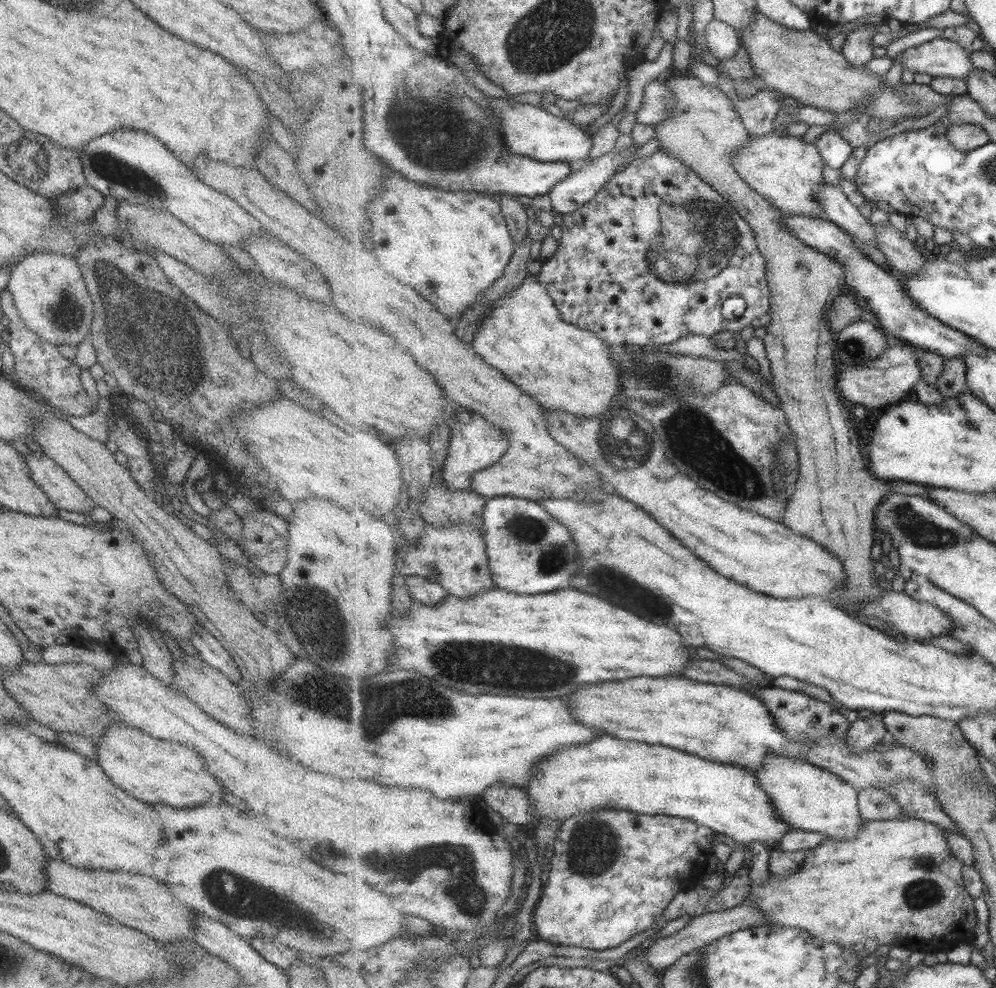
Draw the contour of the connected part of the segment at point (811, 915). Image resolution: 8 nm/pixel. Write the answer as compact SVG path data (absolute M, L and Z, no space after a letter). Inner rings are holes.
M909 816L864 821L862 828L855 838L827 838L821 846L811 849L805 866L793 876L781 878L770 873L767 882L753 882L745 900L763 909L767 923L801 928L812 936L847 948L862 959L885 945L935 954L942 950L948 953L951 944L959 946L959 940L977 940L971 931L973 925L977 927L979 919L973 906L974 897L963 884L965 864L951 853L945 829L931 821Z

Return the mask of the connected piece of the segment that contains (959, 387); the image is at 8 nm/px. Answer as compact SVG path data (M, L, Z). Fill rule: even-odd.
M965 357L946 359L943 374L937 380L935 388L941 393L943 399L970 392L967 382L967 361Z

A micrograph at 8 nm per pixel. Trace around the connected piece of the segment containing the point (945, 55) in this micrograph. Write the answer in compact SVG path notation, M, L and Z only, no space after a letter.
M937 37L915 48L904 50L901 54L895 56L893 60L901 61L901 63L903 63L903 69L910 70L913 73L929 73L929 75L934 77L965 79L969 78L969 74L973 74L975 70L978 70L978 68L973 66L973 62L971 62L971 55L972 52L964 48L961 44Z

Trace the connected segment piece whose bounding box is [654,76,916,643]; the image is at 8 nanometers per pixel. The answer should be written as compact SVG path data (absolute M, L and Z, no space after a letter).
M675 76L665 83L675 93L675 106L666 122L654 125L658 150L675 155L687 167L695 169L703 181L727 197L755 230L759 250L766 258L766 275L772 295L771 320L764 341L773 370L774 391L798 439L800 457L797 489L790 496L781 521L804 537L811 537L841 559L849 588L843 589L846 592L841 599L834 601L836 604L863 623L907 643L909 636L887 628L883 620L871 618L863 612L863 605L867 601L877 601L883 592L871 558L871 548L878 537L875 530L877 506L889 490L897 490L893 494L916 494L915 484L911 482L886 484L870 474L868 462L861 454L859 434L851 422L851 411L837 389L837 339L835 332L831 331L827 310L847 285L847 268L839 260L811 248L791 233L783 221L785 214L782 210L739 175L731 156L749 144L752 136L729 96L717 85L703 84L697 77Z

